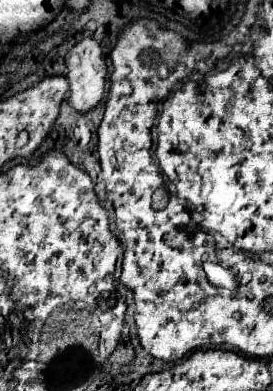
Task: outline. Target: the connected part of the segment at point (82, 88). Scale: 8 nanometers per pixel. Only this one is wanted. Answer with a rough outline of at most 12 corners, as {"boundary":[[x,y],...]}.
{"boundary":[[84,37],[68,51],[68,103],[86,113],[104,95],[102,47]]}

